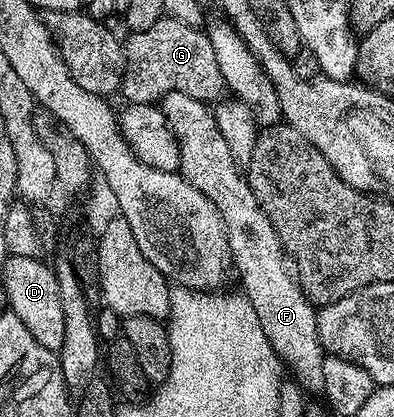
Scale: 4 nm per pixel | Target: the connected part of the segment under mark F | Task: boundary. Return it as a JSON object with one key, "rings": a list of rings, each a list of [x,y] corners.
{"rings":[[[171,92],[159,101],[158,107],[164,111],[166,122],[170,130],[174,130],[174,138],[178,142],[180,151],[180,175],[184,176],[194,190],[202,190],[210,202],[218,210],[218,214],[224,223],[224,229],[228,235],[228,249],[232,255],[232,268],[240,275],[239,287],[242,295],[248,299],[250,306],[254,306],[254,314],[258,314],[258,322],[262,322],[262,330],[270,342],[270,346],[276,352],[281,365],[286,369],[293,381],[304,389],[305,393],[323,393],[322,362],[326,355],[324,347],[318,338],[318,326],[316,325],[317,309],[304,291],[301,290],[296,278],[295,271],[289,261],[288,255],[284,253],[282,242],[270,226],[270,218],[266,218],[266,210],[258,206],[258,198],[248,185],[247,175],[242,171],[241,165],[234,158],[226,138],[222,138],[222,130],[218,130],[215,111],[205,101],[198,98],[190,98],[190,94],[178,94]]]}

